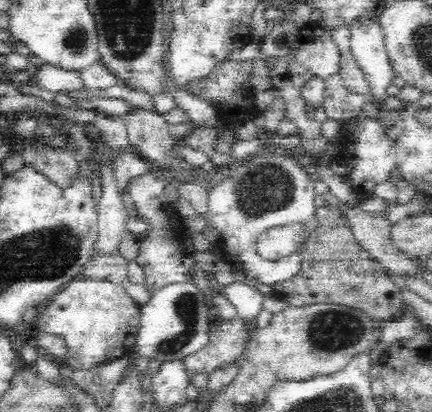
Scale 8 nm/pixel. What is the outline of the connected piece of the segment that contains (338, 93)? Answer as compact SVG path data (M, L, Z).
M339 71L333 73L325 81L322 107L325 110L327 119L346 123L361 113L365 100L365 96L352 93L346 88Z

